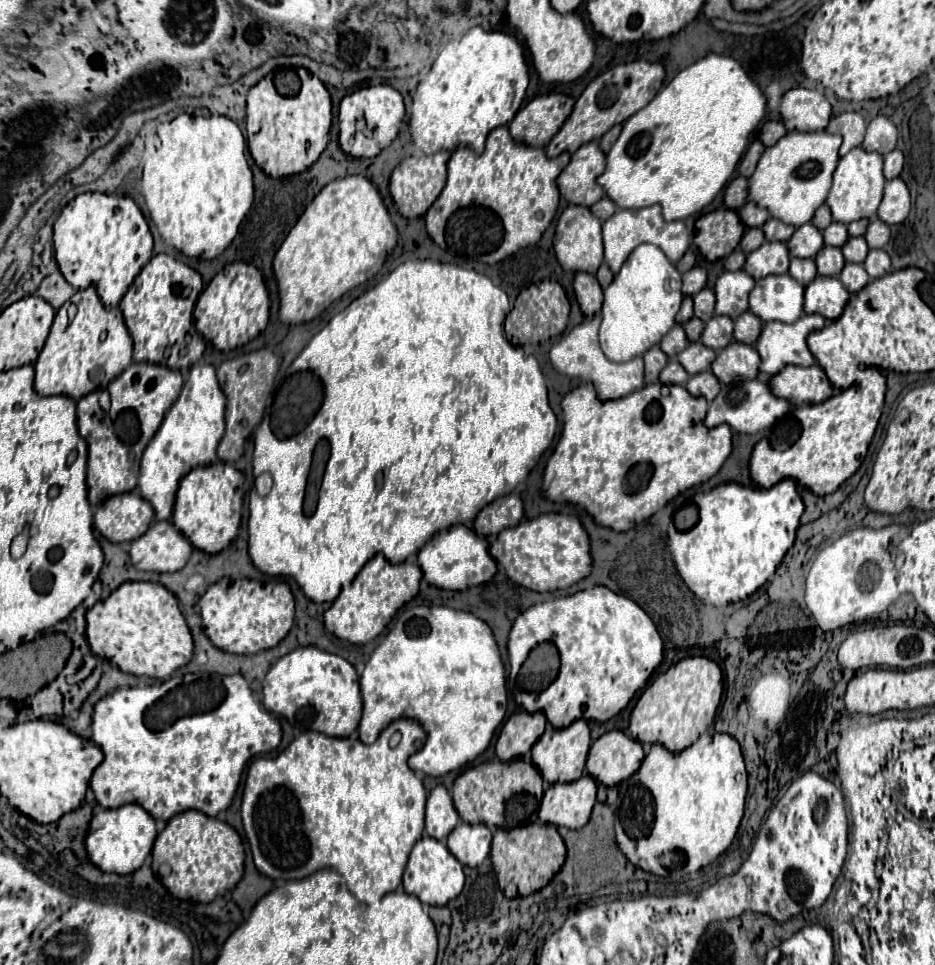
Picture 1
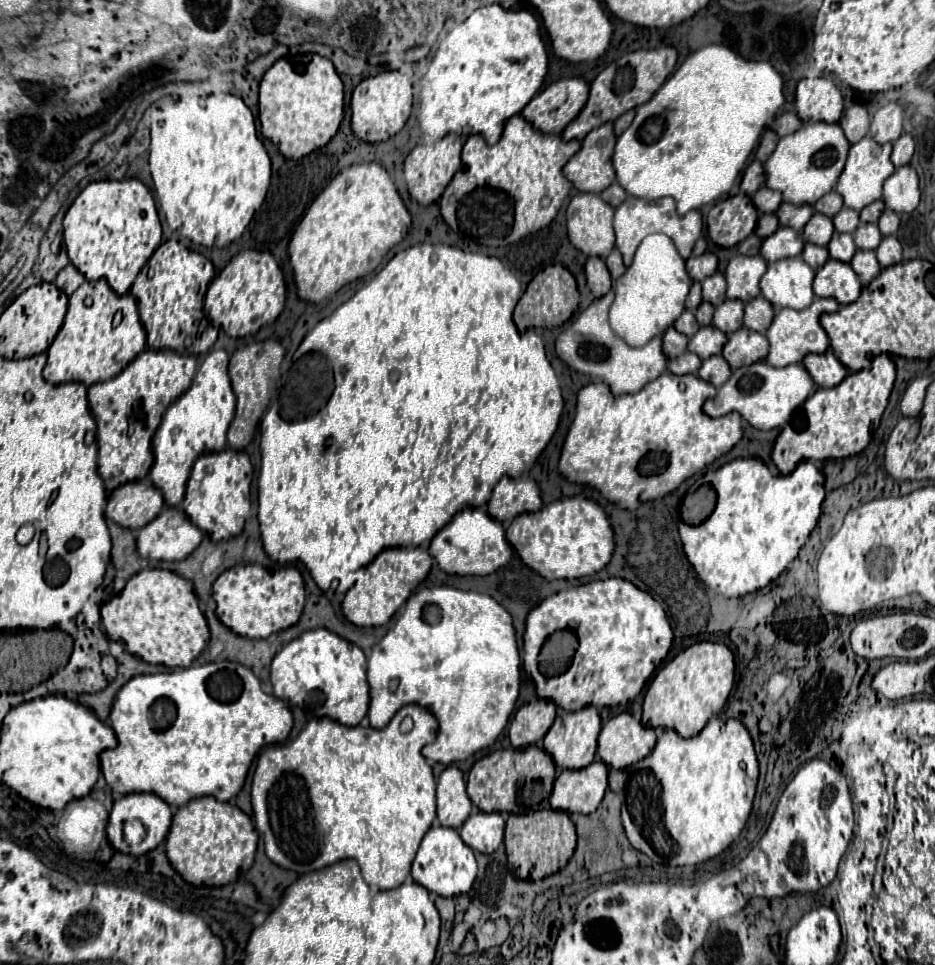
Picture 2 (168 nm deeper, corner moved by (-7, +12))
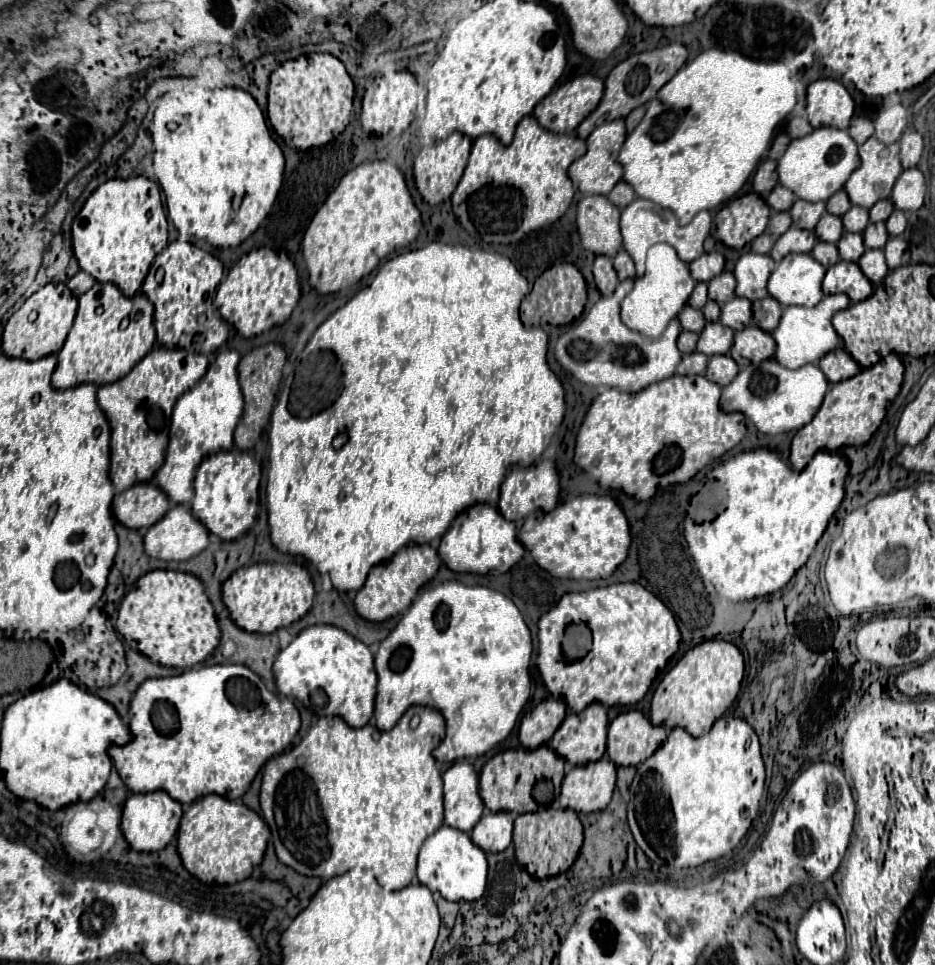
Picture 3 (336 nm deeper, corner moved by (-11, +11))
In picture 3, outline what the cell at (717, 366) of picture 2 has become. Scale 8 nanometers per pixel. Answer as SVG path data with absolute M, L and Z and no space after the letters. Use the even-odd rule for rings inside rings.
M728 353L714 355L714 357L708 359L706 377L712 383L718 383L720 387L726 387L736 375L738 375L738 365L736 365L736 361L732 361L732 357Z

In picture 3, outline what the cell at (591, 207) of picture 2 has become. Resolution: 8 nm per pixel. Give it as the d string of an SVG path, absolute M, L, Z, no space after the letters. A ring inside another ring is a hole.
M588 195L578 203L576 227L582 247L596 253L614 257L622 247L620 235L620 209L604 195Z

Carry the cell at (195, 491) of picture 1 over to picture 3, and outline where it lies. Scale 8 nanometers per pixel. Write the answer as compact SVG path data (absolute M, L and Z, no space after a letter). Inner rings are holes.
M222 451L206 457L194 477L194 499L190 509L196 519L200 519L210 533L224 541L234 541L242 537L256 519L258 509L258 485L260 467L248 451Z

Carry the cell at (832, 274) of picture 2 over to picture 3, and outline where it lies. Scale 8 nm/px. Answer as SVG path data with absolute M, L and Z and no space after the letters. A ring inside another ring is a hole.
M838 261L836 265L830 265L826 269L824 285L822 285L824 295L832 293L844 293L850 297L852 303L866 299L872 293L872 283L864 277L860 267L852 261Z

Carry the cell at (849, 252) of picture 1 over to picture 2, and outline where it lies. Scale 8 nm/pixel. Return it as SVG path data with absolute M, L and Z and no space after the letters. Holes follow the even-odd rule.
M860 224L854 232L854 242L860 250L876 250L882 240L878 224Z

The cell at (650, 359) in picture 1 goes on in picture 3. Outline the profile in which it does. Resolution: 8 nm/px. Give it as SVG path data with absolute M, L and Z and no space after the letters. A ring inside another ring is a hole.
M682 331L680 337L678 337L678 349L680 353L688 355L696 349L696 341L698 341L698 335L696 333L690 333L690 331Z

